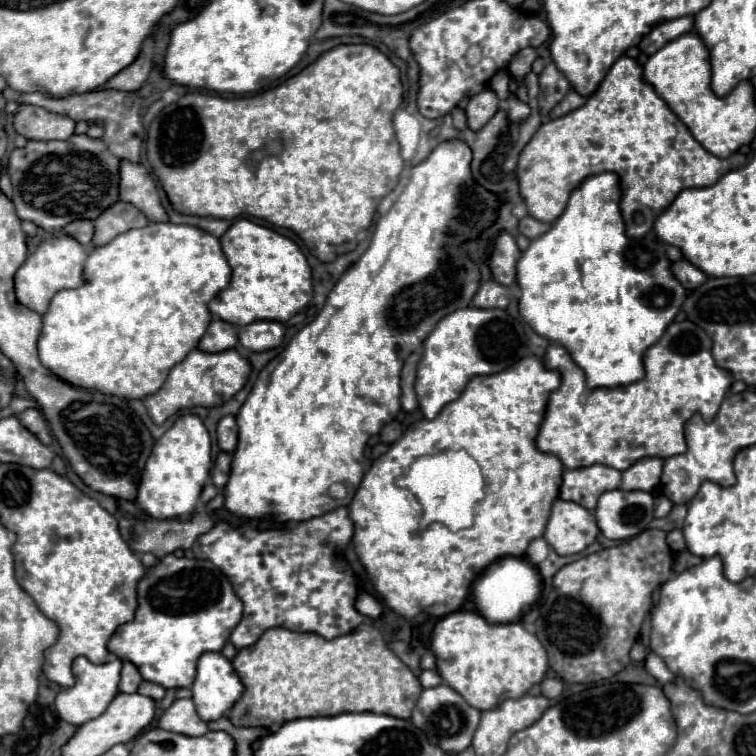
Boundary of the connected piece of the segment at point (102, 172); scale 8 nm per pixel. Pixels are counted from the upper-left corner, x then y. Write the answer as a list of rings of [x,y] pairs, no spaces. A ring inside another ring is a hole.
[[[72,135],[66,141],[28,141],[24,149],[14,149],[10,153],[8,173],[12,177],[12,201],[16,213],[22,221],[32,221],[44,231],[60,233],[64,225],[76,219],[96,219],[104,209],[118,201],[118,163],[102,139],[92,139],[88,135]]]

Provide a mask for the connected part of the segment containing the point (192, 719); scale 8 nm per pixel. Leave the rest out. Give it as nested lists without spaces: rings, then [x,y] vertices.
[[[176,699],[158,719],[158,727],[188,737],[200,737],[202,733],[208,733],[208,723],[198,717],[192,699]]]

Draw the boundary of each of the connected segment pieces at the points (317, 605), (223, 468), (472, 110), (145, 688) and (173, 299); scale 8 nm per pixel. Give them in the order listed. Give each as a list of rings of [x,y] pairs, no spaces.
[[[338,507],[310,521],[270,529],[260,529],[252,523],[234,525],[224,519],[216,521],[208,533],[196,539],[192,553],[222,569],[244,603],[242,621],[234,627],[230,643],[236,649],[250,647],[272,627],[316,633],[324,639],[352,633],[364,621],[364,615],[356,609],[360,589],[344,557],[350,539],[352,521],[346,507]]]
[[[220,453],[216,457],[216,463],[214,463],[214,469],[212,469],[212,481],[214,485],[222,491],[226,481],[228,481],[228,475],[230,475],[230,461],[232,461],[232,455],[230,453]]]
[[[484,89],[482,93],[474,95],[466,105],[466,117],[468,117],[468,129],[478,131],[486,121],[498,111],[498,97],[492,89]]]
[[[142,681],[142,685],[138,687],[138,693],[154,699],[154,701],[160,701],[166,693],[166,689],[162,685],[156,685],[156,683],[150,683],[150,681]]]
[[[150,223],[142,229],[130,229],[118,237],[114,237],[108,245],[104,247],[96,247],[94,251],[90,251],[86,265],[84,265],[84,275],[82,275],[84,283],[78,289],[62,289],[58,291],[52,301],[50,307],[46,311],[46,315],[42,317],[42,333],[38,339],[38,355],[44,367],[48,367],[56,377],[60,377],[62,381],[74,385],[74,387],[82,387],[82,389],[96,389],[104,395],[118,395],[124,399],[144,399],[148,395],[154,395],[162,383],[166,381],[170,369],[182,361],[186,357],[186,353],[190,353],[192,349],[198,347],[198,341],[202,339],[202,335],[206,333],[208,325],[210,325],[210,311],[208,311],[208,301],[220,293],[222,289],[228,287],[230,283],[230,265],[220,249],[220,241],[198,229],[192,225],[174,225],[174,223]]]

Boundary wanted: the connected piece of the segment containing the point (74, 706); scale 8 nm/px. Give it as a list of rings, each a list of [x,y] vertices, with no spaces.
[[[76,657],[74,663],[72,663],[72,673],[74,673],[76,683],[72,687],[62,689],[56,695],[58,715],[70,725],[82,725],[82,723],[86,723],[90,719],[96,719],[98,715],[102,715],[104,709],[108,707],[108,703],[118,695],[120,669],[122,669],[122,661],[120,659],[96,665],[96,663],[90,663],[86,657]]]

